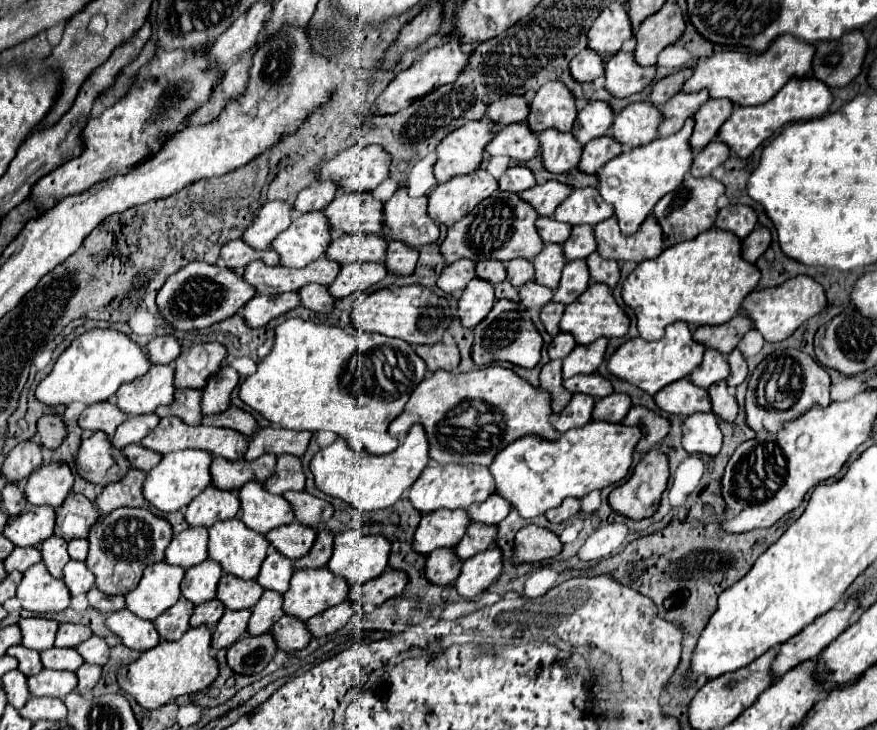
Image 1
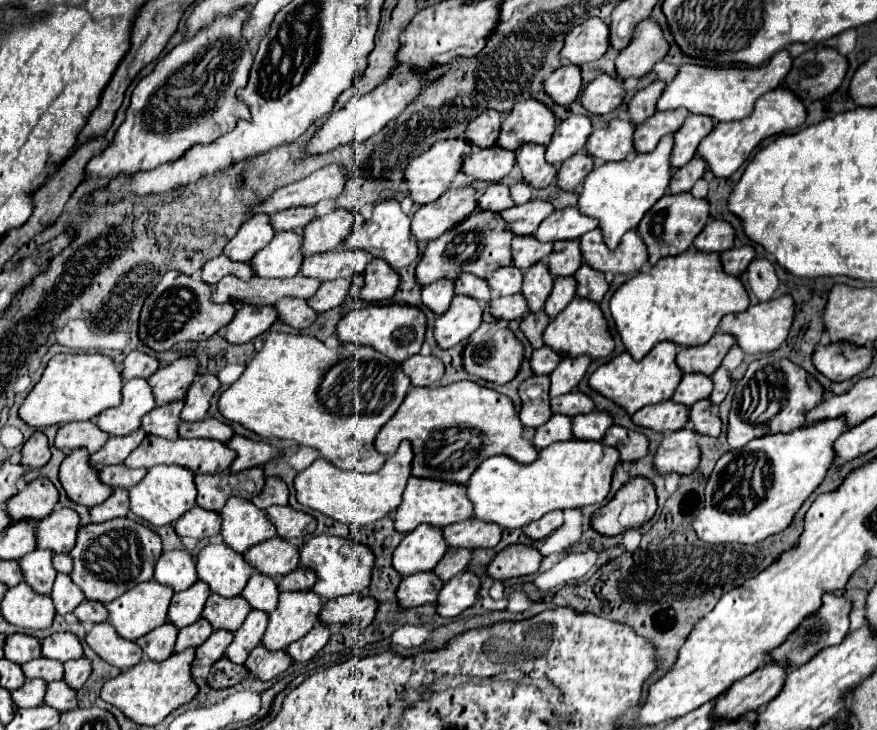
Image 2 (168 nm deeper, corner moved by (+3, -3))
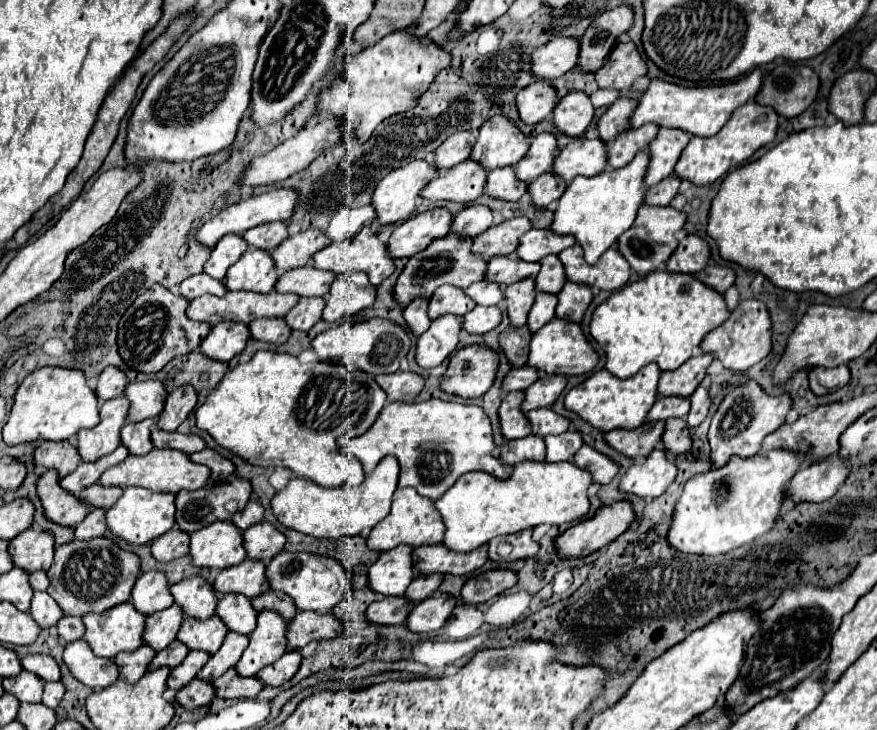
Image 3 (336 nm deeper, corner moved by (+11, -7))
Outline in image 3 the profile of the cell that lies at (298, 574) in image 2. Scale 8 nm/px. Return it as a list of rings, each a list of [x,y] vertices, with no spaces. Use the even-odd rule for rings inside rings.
[[[266,592],[258,598],[252,600],[252,608],[256,612],[264,612],[264,610],[274,610],[278,612],[286,622],[292,620],[292,616],[296,614],[294,610],[294,602],[290,600],[290,596],[286,596],[284,592]]]

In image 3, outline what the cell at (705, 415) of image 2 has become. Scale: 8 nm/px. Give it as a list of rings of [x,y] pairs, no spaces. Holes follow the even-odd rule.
[[[666,420],[666,428],[662,434],[662,448],[668,454],[684,454],[692,446],[692,440],[688,436],[686,420]]]

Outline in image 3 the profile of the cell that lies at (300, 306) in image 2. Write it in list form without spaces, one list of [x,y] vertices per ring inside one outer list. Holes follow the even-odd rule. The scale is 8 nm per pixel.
[[[270,318],[270,320],[254,320],[248,324],[250,336],[254,340],[262,342],[272,342],[272,344],[284,344],[290,336],[290,328],[286,326],[284,320],[280,318]]]

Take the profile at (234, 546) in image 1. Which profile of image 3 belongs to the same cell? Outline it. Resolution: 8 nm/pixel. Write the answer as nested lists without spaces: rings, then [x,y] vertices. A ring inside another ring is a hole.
[[[200,576],[186,578],[176,586],[170,586],[170,594],[182,614],[194,620],[208,620],[214,614],[214,602],[218,602],[218,596],[210,592],[210,584]]]

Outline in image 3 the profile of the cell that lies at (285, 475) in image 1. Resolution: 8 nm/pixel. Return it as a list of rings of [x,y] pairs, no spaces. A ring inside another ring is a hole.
[[[250,500],[244,510],[236,512],[236,514],[230,518],[230,522],[232,522],[236,528],[246,530],[246,528],[258,524],[258,522],[262,520],[262,514],[264,514],[264,508],[262,508],[256,500]]]

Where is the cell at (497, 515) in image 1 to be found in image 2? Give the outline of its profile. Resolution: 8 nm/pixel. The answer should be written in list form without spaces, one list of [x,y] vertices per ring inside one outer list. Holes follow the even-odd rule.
[[[462,520],[448,524],[444,536],[450,548],[492,548],[500,542],[502,528],[484,520]]]

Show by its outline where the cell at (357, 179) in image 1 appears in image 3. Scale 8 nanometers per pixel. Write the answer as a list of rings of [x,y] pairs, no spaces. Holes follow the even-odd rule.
[[[276,188],[272,192],[266,192],[266,194],[258,194],[258,196],[252,196],[252,198],[246,198],[238,204],[232,204],[228,208],[224,208],[222,212],[218,212],[214,218],[210,218],[208,222],[202,224],[202,228],[194,234],[196,242],[204,248],[212,248],[222,236],[226,234],[242,234],[246,232],[248,228],[254,228],[254,226],[260,226],[260,224],[266,224],[266,222],[278,222],[278,220],[286,220],[292,216],[294,212],[294,206],[296,206],[296,194],[292,190],[286,190],[286,188]]]

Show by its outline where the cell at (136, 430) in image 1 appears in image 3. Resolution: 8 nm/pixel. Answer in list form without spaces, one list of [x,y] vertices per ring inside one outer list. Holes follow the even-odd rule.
[[[118,446],[110,456],[102,456],[102,460],[96,460],[94,464],[78,464],[78,468],[70,476],[66,476],[66,480],[60,480],[60,486],[70,494],[78,494],[82,488],[92,486],[104,470],[124,462],[126,456],[128,450],[124,446]]]

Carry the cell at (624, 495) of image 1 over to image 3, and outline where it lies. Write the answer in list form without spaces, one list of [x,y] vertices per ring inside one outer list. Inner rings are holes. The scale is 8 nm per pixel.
[[[614,502],[610,506],[598,508],[598,512],[592,518],[586,518],[584,522],[578,522],[576,526],[570,526],[566,532],[562,532],[554,540],[554,548],[558,556],[564,560],[584,558],[608,546],[612,540],[624,534],[632,522],[634,522],[632,504]]]

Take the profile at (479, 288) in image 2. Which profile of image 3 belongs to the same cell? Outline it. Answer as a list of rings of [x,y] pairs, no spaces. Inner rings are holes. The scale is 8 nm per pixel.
[[[442,286],[434,292],[434,296],[430,298],[428,304],[428,316],[430,320],[436,320],[438,316],[444,314],[454,314],[454,316],[464,316],[466,312],[470,312],[476,304],[472,300],[466,300],[466,294],[458,288],[450,288],[450,286]]]

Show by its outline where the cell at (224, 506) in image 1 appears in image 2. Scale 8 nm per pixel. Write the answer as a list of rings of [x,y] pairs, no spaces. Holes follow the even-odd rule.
[[[194,506],[190,512],[178,518],[178,522],[174,524],[174,530],[180,536],[210,538],[220,534],[220,526],[222,526],[222,518],[218,512],[210,512],[210,510]]]

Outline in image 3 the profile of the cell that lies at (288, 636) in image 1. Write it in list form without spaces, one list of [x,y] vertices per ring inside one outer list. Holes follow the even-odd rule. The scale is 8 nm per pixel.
[[[234,668],[224,672],[216,682],[212,682],[212,686],[216,690],[216,698],[222,698],[222,700],[254,698],[262,690],[262,686],[256,680],[236,676]]]

